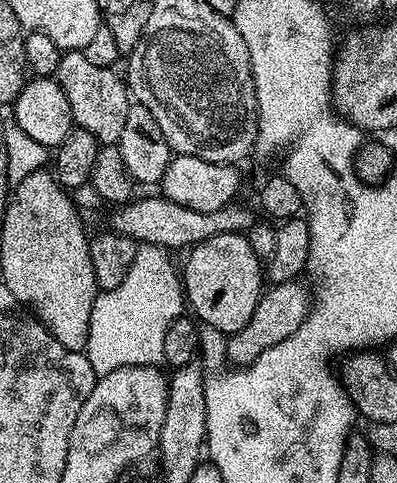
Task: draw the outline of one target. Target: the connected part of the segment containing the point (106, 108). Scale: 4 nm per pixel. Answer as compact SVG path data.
M68 50L61 55L58 70L54 77L66 94L66 102L70 102L73 125L94 134L94 138L100 145L119 144L122 138L122 126L126 122L126 110L130 103L130 93L125 77L121 73L119 76L116 71L115 67L94 66L94 62L90 62L90 58L86 58L83 50Z

